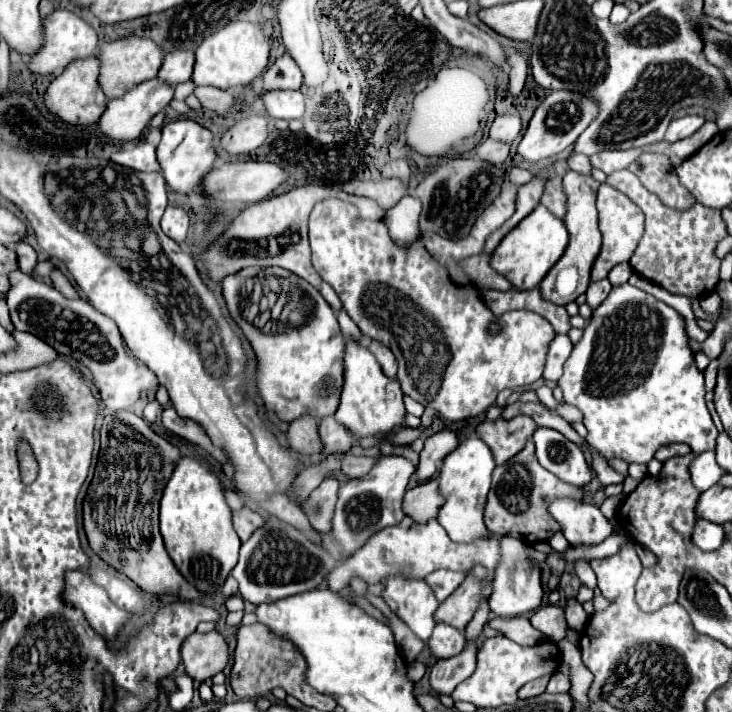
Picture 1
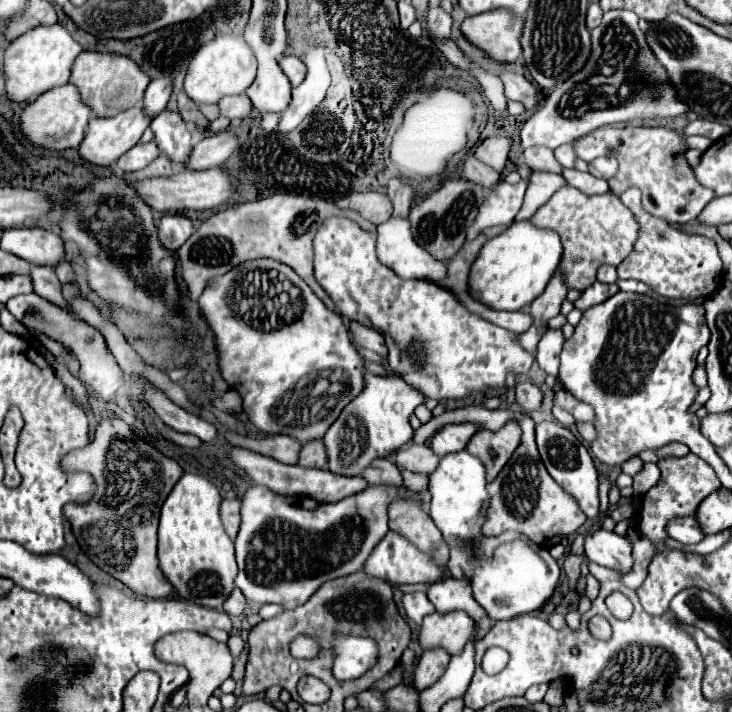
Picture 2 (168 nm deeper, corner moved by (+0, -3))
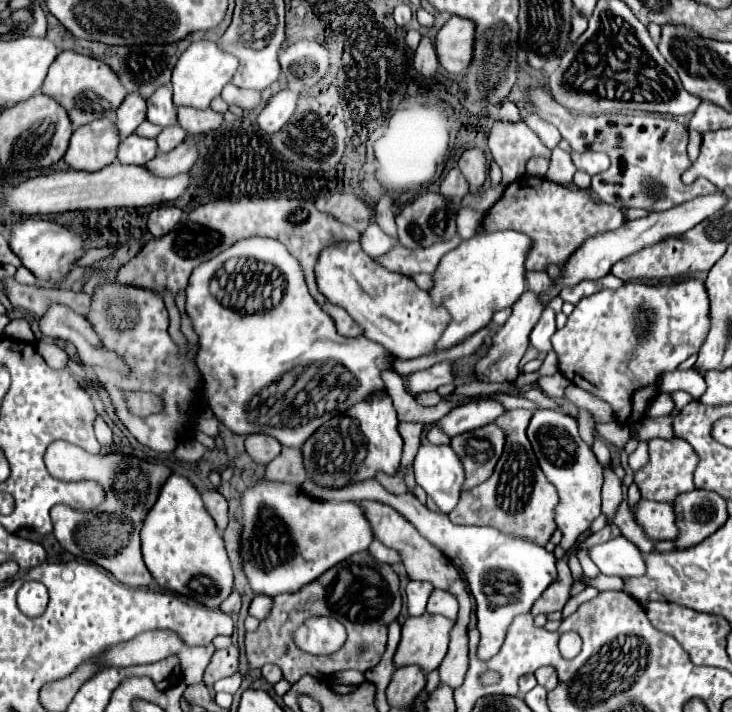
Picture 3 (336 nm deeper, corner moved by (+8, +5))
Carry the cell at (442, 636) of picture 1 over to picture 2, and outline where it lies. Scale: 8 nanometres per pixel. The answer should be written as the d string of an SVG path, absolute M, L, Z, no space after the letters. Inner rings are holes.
M436 646L436 648L424 650L418 662L418 668L414 672L414 688L424 690L432 682L436 682L436 678L440 678L440 674L446 670L448 662L450 662L450 654L446 648Z

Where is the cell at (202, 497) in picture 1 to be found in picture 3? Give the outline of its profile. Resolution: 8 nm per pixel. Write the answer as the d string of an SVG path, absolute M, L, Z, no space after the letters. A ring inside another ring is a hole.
M172 474L150 508L142 526L142 556L152 578L162 588L188 596L208 608L218 608L232 594L234 572L222 534L204 510L200 492L184 476Z

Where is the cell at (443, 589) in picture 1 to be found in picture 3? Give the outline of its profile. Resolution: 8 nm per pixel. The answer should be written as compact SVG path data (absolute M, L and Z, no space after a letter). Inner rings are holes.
M434 590L428 600L428 614L442 614L450 620L456 620L458 614L458 602L452 598L452 594L444 590Z

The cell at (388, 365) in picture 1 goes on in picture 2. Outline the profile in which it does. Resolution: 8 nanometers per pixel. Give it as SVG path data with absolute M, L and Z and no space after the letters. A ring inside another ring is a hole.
M350 322L350 330L354 334L354 340L364 346L364 348L370 348L372 352L380 354L384 360L388 360L388 348L386 348L386 342L384 342L384 336L378 332L378 330L368 330L366 326L360 326L356 322Z

